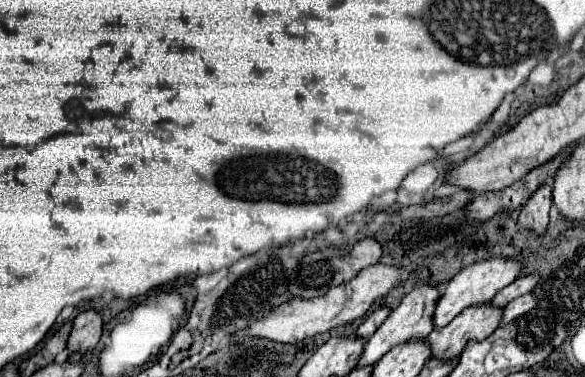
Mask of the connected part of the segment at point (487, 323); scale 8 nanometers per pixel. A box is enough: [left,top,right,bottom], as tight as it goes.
[427,302,503,358]

